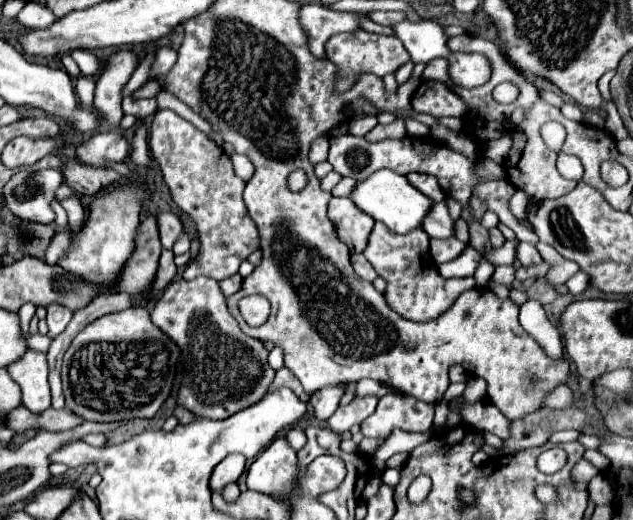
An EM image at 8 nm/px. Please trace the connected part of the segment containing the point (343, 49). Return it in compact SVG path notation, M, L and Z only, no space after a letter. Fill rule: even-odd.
M353 30L347 34L333 34L325 44L325 54L338 68L335 90L339 90L339 92L345 92L351 88L361 73L371 73L383 78L385 74L395 72L399 66L403 66L405 62L411 60L409 54L399 44L399 38L369 34L365 30Z

